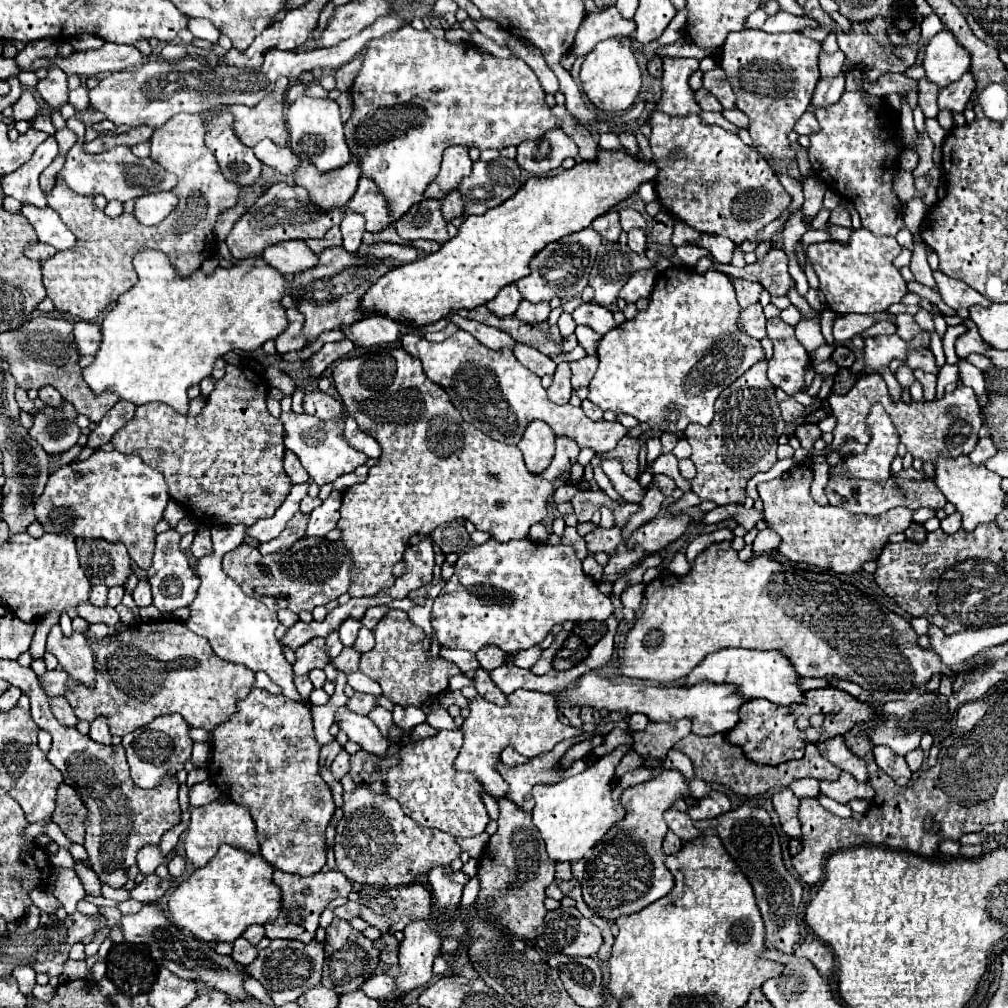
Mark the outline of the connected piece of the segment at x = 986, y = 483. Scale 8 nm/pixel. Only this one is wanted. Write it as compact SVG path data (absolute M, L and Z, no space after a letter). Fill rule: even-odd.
M956 457L956 459L938 459L936 463L936 485L944 493L944 497L956 507L956 511L962 515L962 529L974 531L980 523L992 523L994 517L1004 507L1006 493L1000 487L1002 477L994 471L986 469L986 465L972 465L968 457Z

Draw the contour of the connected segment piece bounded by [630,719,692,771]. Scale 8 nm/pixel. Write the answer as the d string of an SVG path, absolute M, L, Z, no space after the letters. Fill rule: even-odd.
M680 719L676 723L648 723L648 727L640 733L632 733L634 745L632 749L644 759L646 769L662 769L662 761L666 753L690 733L690 721Z

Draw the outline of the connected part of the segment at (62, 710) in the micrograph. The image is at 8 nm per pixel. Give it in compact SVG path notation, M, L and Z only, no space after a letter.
M54 697L50 699L50 705L52 705L52 711L56 715L56 719L62 723L62 725L76 725L78 719L74 717L74 711L70 709L70 703L64 699L64 697Z

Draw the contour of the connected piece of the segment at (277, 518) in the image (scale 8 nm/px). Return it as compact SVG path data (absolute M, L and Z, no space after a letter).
M312 479L306 485L294 485L290 495L286 497L284 505L278 509L278 513L274 513L270 519L262 519L254 525L216 525L210 529L212 533L212 543L214 543L214 551L208 557L202 557L194 569L194 573L200 577L200 589L196 593L196 599L190 605L190 617L186 621L188 629L194 631L200 637L206 637L214 649L214 653L230 663L238 663L244 665L248 669L256 671L264 671L276 685L282 687L282 693L294 701L300 701L298 691L294 689L294 673L292 673L292 665L286 661L286 657L282 655L282 645L276 639L274 631L280 625L278 617L274 611L270 611L264 603L260 603L254 597L248 597L234 581L230 581L230 577L222 571L220 561L226 553L230 553L232 549L236 549L238 545L244 543L244 537L250 535L254 539L258 539L260 543L266 543L274 537L280 535L280 531L286 527L286 523L294 517L294 513L300 509L300 501L308 491L308 485L312 483Z

